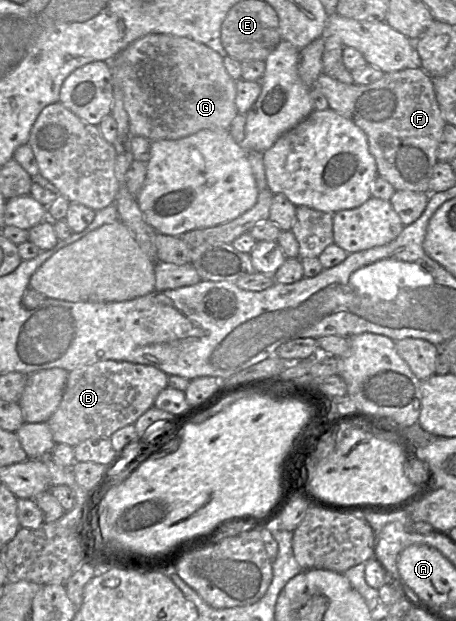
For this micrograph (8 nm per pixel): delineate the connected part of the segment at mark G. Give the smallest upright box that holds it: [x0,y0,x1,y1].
[110,34,238,141]

